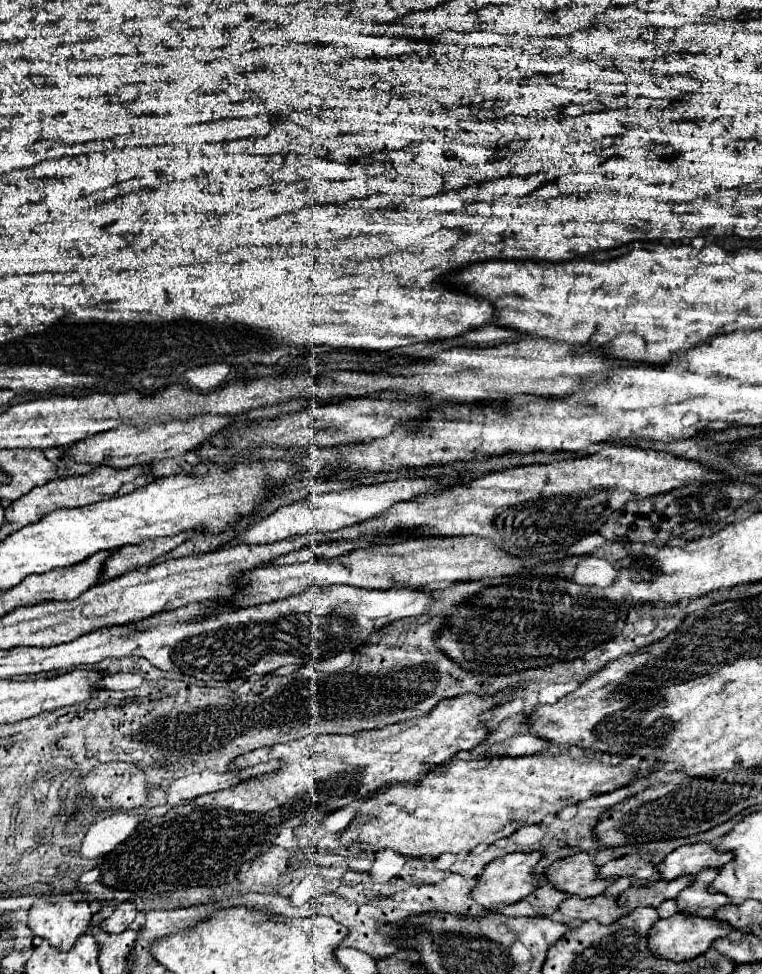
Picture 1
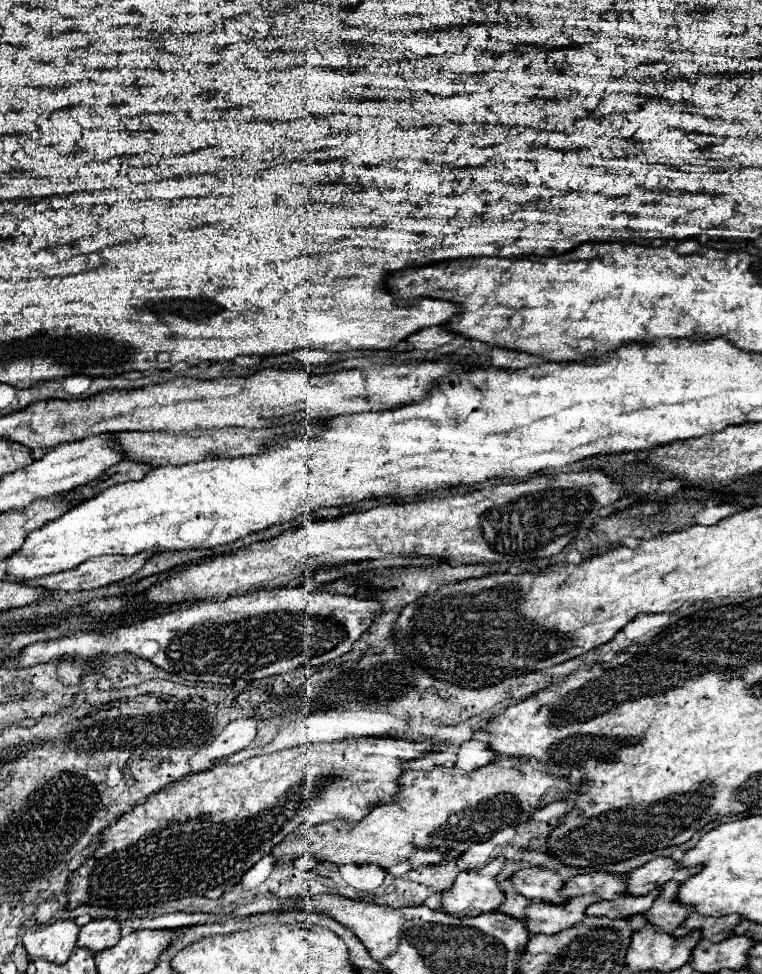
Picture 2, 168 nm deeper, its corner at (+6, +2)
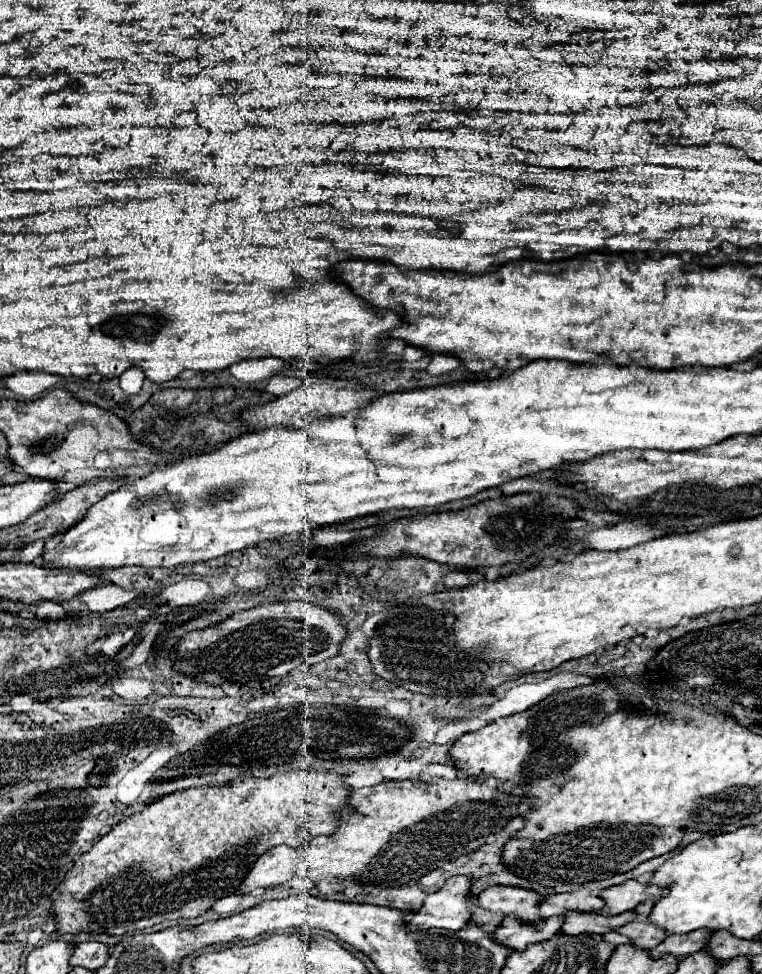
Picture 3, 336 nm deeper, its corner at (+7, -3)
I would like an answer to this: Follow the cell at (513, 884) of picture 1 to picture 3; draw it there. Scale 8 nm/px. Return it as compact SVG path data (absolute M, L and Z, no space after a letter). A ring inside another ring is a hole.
M465 875L449 877L447 883L431 893L423 907L411 915L407 913L407 927L417 929L451 929L459 931L471 921L471 909L469 909L469 891L471 891L473 879Z

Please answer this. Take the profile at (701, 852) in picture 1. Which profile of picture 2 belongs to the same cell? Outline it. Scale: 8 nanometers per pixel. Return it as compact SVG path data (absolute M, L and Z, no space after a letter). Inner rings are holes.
M654 858L652 862L632 870L626 876L628 882L628 894L632 896L646 896L648 892L656 890L656 886L662 886L670 880L684 882L688 876L694 876L700 868L674 868L676 862L672 858Z

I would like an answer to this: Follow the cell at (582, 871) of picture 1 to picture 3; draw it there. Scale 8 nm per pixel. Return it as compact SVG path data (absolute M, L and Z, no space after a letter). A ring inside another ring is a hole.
M493 885L477 897L477 903L481 907L491 911L501 911L505 915L513 915L527 923L541 919L539 901L541 895L537 891L525 887L511 887L511 885Z

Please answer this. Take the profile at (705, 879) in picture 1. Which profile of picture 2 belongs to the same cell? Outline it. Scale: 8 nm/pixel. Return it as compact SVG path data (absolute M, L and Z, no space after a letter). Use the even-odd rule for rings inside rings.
M668 882L660 888L660 896L654 900L652 908L648 912L644 912L644 918L658 930L658 932L666 932L672 934L684 920L688 914L692 914L690 908L684 908L682 904L676 904L674 896L678 892L678 882Z

